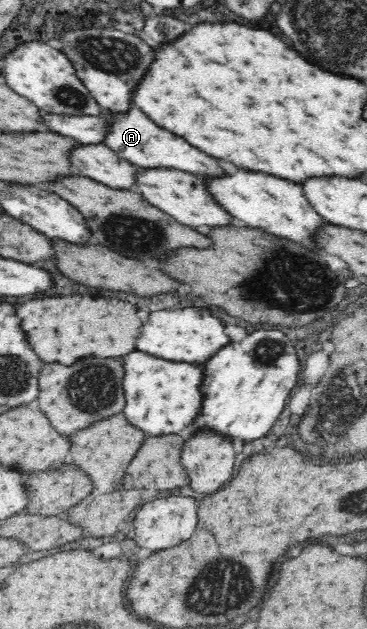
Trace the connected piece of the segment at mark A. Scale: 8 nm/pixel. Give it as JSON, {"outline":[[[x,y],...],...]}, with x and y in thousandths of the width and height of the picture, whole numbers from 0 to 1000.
{"outline":[[[362,172],[346,181],[324,181],[324,191],[319,191],[313,181],[308,181],[308,186],[313,186],[313,197],[297,200],[297,216],[292,216],[283,229],[313,240],[327,251],[346,251],[351,258],[379,261],[390,267],[477,267],[477,270],[542,277],[553,283],[619,280],[619,270],[608,267],[608,261],[591,251],[580,251],[580,248],[548,242],[542,235],[520,232],[493,216],[428,200],[384,175]]]}

